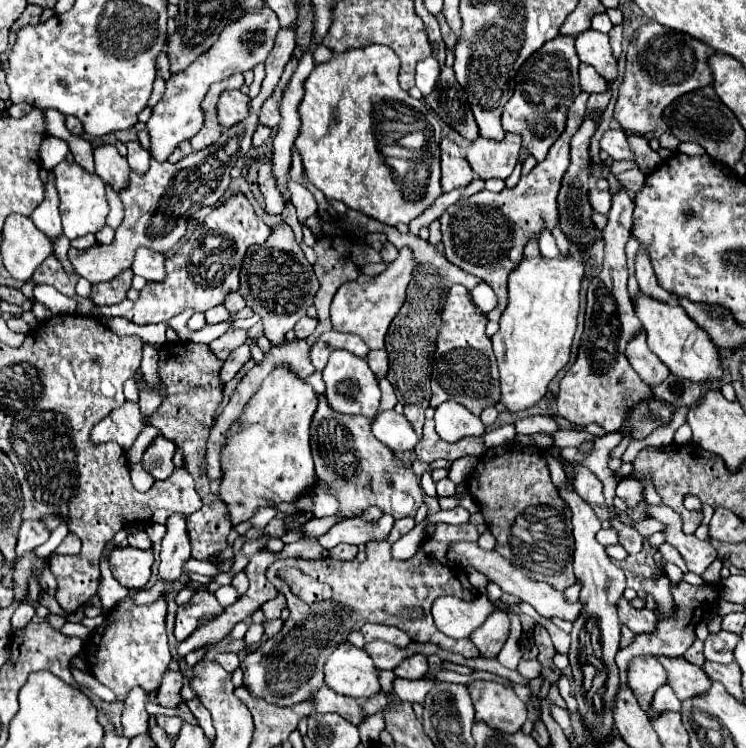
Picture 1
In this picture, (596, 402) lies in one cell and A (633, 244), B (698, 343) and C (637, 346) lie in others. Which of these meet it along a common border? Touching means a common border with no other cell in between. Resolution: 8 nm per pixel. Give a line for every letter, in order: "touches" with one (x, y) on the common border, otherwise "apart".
A: touches (625, 256)
B: touches (636, 315)
C: touches (630, 362)

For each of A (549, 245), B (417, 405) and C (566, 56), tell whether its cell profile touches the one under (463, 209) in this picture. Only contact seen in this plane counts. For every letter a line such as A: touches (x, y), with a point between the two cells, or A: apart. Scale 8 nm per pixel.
A: touches (542, 230)
B: touches (457, 265)
C: touches (564, 128)

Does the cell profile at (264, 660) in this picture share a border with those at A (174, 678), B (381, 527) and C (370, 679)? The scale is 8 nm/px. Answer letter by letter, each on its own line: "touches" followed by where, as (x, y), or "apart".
A: apart
B: touches (383, 537)
C: touches (326, 660)

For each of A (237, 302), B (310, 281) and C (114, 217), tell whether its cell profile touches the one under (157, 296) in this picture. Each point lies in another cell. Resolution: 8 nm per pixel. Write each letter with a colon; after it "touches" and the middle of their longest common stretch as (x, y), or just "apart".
A: touches (226, 295)
B: touches (244, 256)
C: apart

